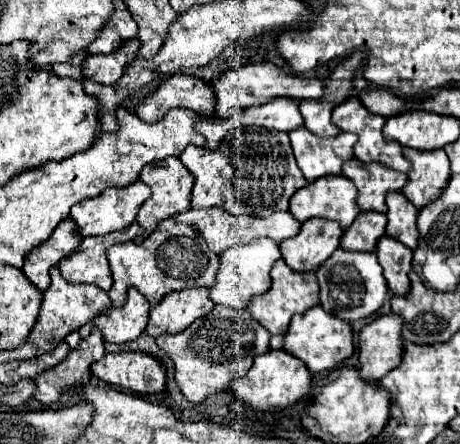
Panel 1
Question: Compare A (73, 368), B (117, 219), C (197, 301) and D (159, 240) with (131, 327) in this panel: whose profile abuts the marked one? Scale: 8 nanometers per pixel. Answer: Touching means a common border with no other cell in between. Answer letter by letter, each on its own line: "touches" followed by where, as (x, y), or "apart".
A: touches (95, 330)
B: apart
C: touches (148, 319)
D: touches (138, 291)

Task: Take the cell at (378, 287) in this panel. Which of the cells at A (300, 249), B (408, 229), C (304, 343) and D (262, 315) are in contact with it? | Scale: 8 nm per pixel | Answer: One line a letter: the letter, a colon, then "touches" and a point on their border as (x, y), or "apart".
A: touches (327, 257)
B: apart
C: touches (334, 315)
D: touches (318, 287)

